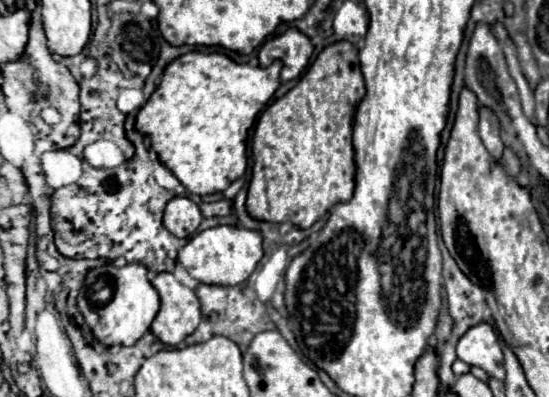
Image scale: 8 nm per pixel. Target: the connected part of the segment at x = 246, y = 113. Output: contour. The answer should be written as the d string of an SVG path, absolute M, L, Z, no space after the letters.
M189 52L175 58L165 70L157 90L137 112L135 130L151 138L151 150L173 172L173 176L197 196L223 192L233 180L241 178L247 168L247 136L253 128L261 108L267 106L279 86L281 62L273 62L269 68L235 64L225 54L213 52Z

